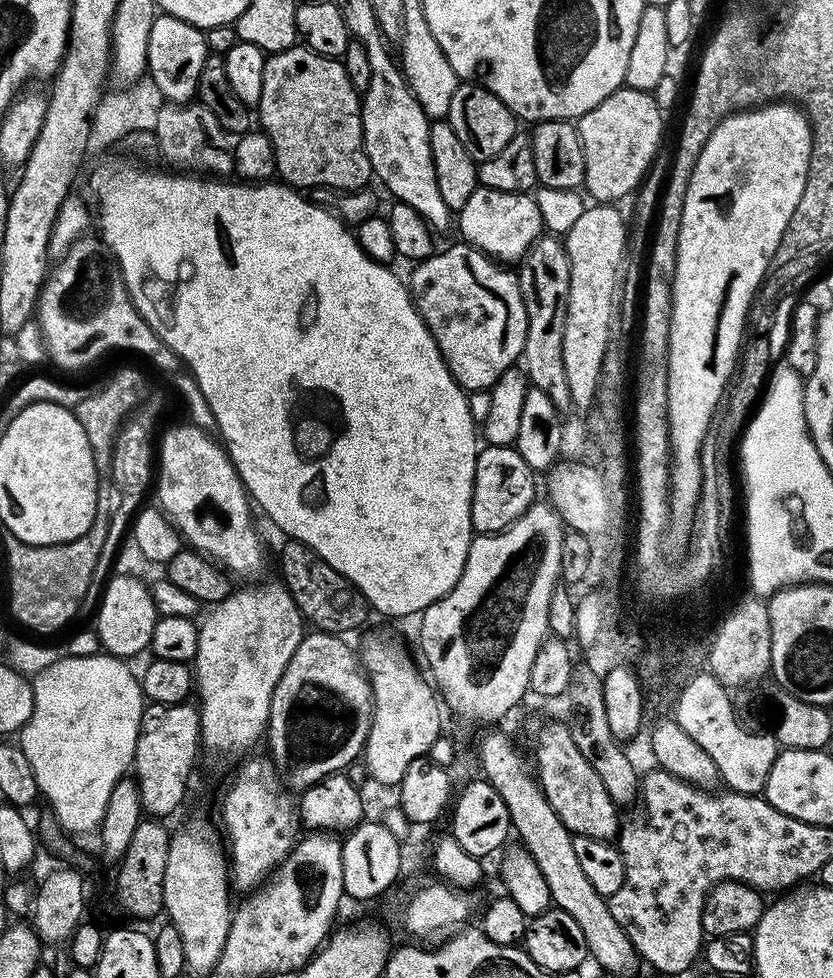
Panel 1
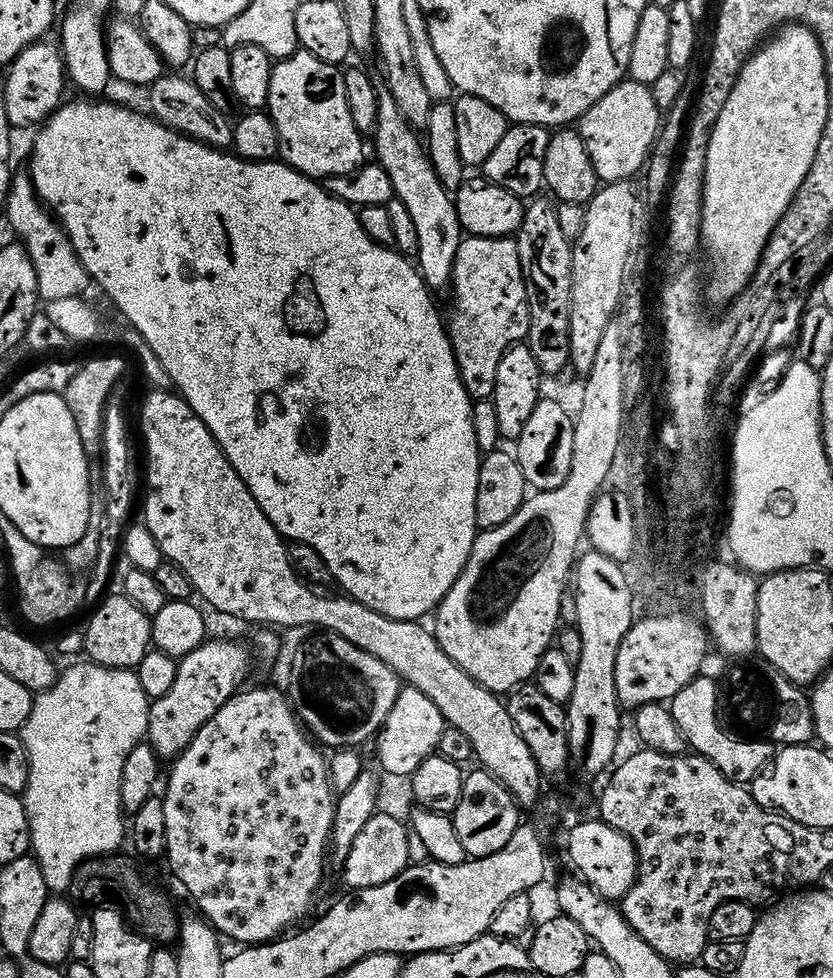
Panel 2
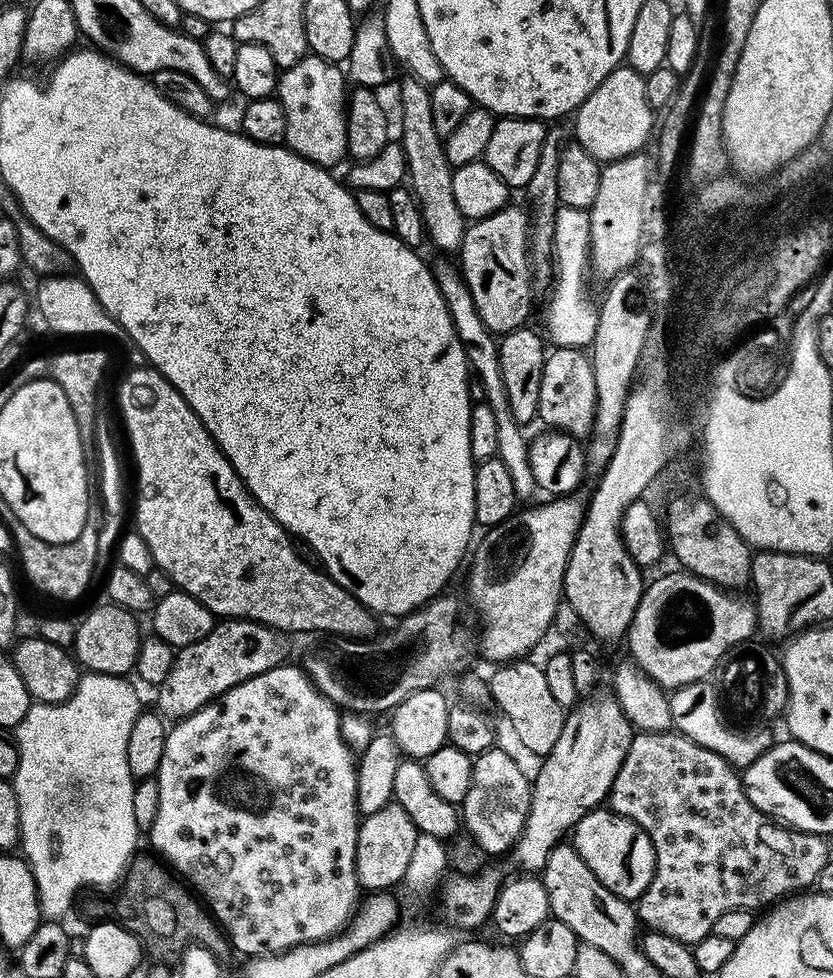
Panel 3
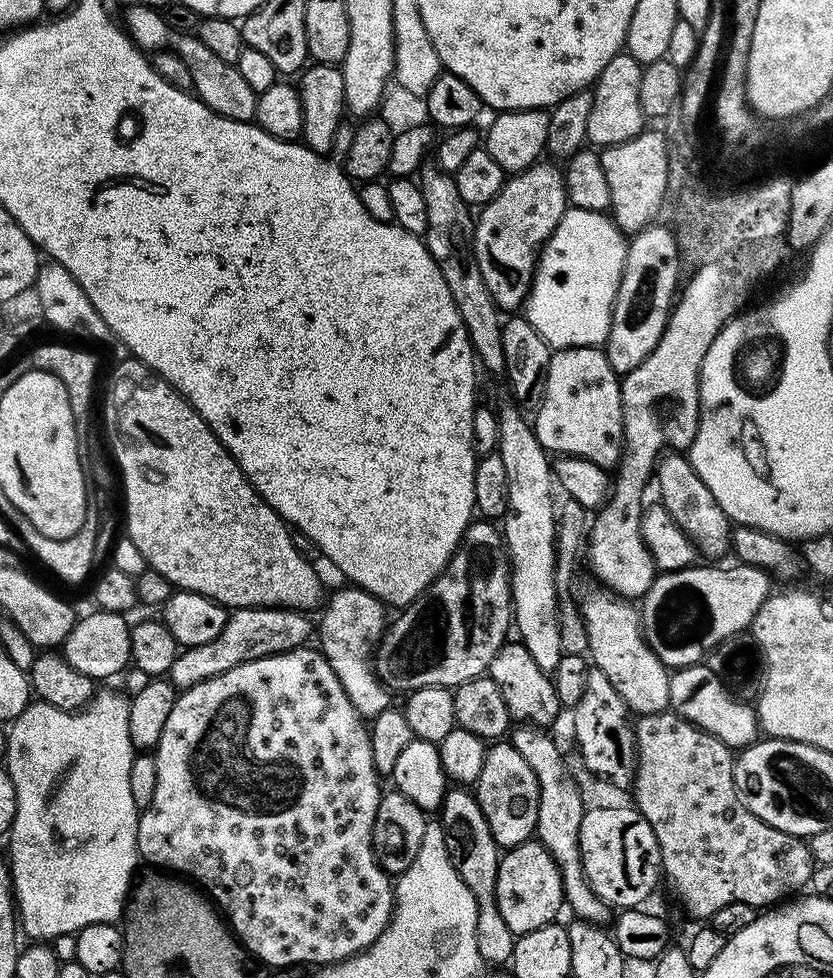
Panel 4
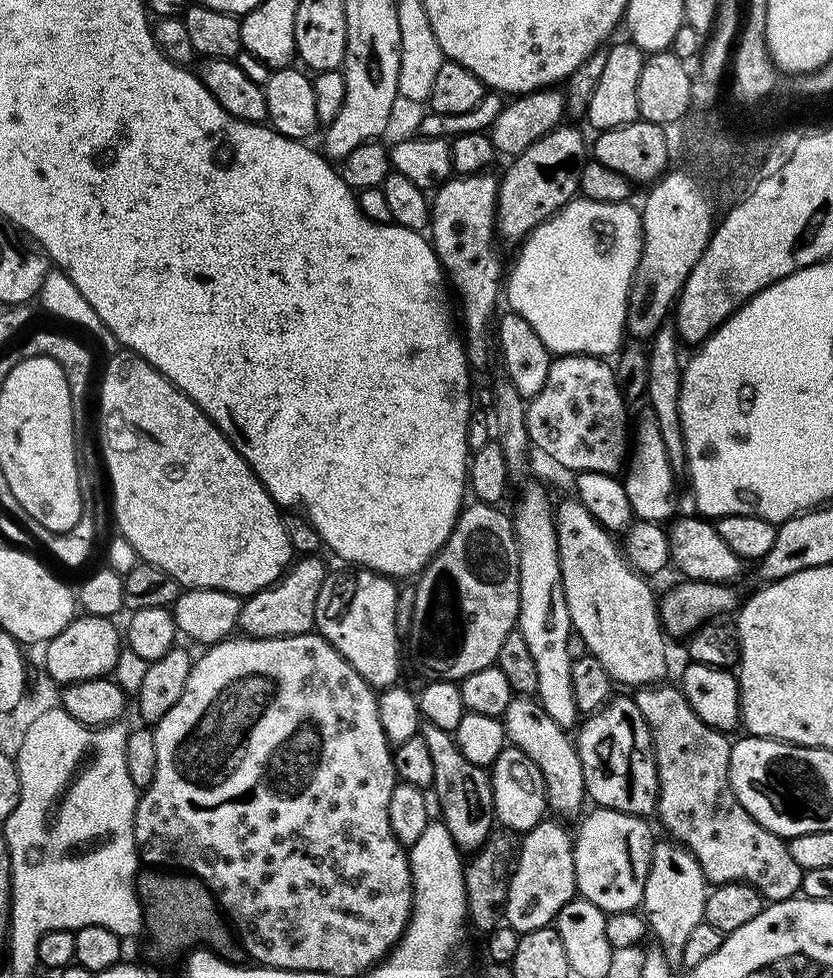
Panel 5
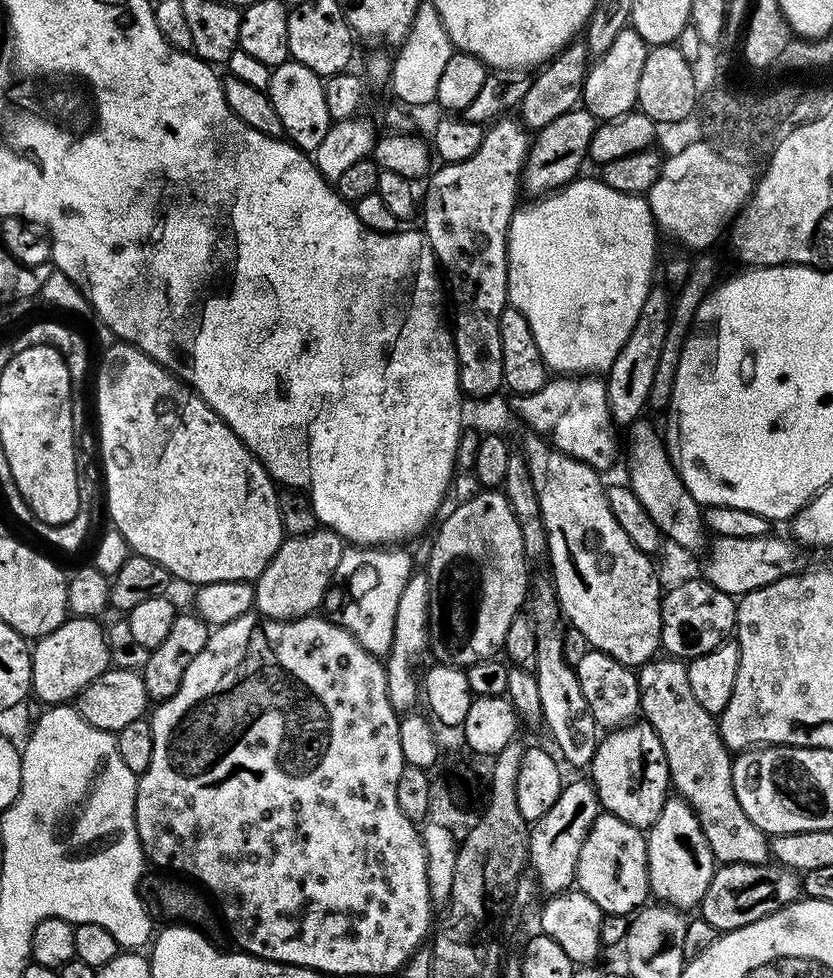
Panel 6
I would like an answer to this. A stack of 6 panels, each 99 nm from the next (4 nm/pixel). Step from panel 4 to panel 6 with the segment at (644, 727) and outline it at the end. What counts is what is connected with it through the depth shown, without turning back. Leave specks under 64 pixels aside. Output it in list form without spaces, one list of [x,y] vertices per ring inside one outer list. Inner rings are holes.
[[[653,658],[646,661],[636,672],[636,681],[640,691],[639,715],[658,734],[662,742],[662,750],[666,750],[670,784],[675,795],[693,808],[698,822],[701,823],[702,832],[706,836],[706,842],[709,843],[710,850],[720,864],[768,864],[770,860],[769,833],[763,832],[758,826],[754,826],[754,822],[750,822],[746,810],[742,810],[734,794],[732,781],[734,756],[720,736],[717,717],[702,710],[698,698],[694,698],[694,693],[690,691],[687,663],[675,658],[660,659]]]

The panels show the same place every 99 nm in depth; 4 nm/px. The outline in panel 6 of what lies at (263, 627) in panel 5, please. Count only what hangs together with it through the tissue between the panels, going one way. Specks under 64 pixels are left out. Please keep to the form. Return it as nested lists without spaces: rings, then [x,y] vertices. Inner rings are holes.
[[[320,526],[305,536],[288,536],[278,554],[255,580],[255,611],[269,620],[297,620],[313,615],[323,605],[324,596],[332,584],[332,572],[342,562],[345,541],[336,532]]]

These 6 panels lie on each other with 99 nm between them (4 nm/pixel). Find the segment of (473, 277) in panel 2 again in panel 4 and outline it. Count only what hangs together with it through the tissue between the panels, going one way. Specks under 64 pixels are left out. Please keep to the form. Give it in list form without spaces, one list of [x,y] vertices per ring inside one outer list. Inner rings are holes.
[[[537,162],[524,172],[509,175],[500,193],[479,209],[480,216],[478,212],[474,220],[472,250],[478,270],[482,274],[482,282],[486,284],[486,290],[496,307],[508,314],[515,313],[519,309],[516,307],[519,304],[521,307],[527,301],[536,275],[538,253],[547,245],[548,239],[552,237],[552,231],[556,229],[558,222],[563,220],[564,213],[570,207],[561,165],[556,162],[544,163]]]

